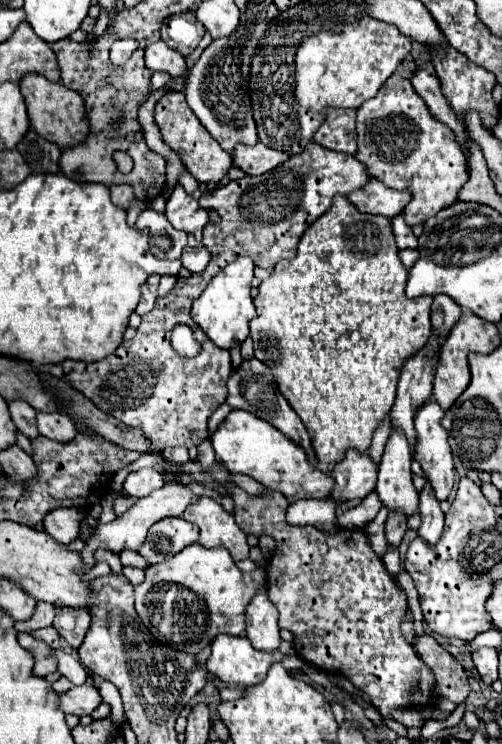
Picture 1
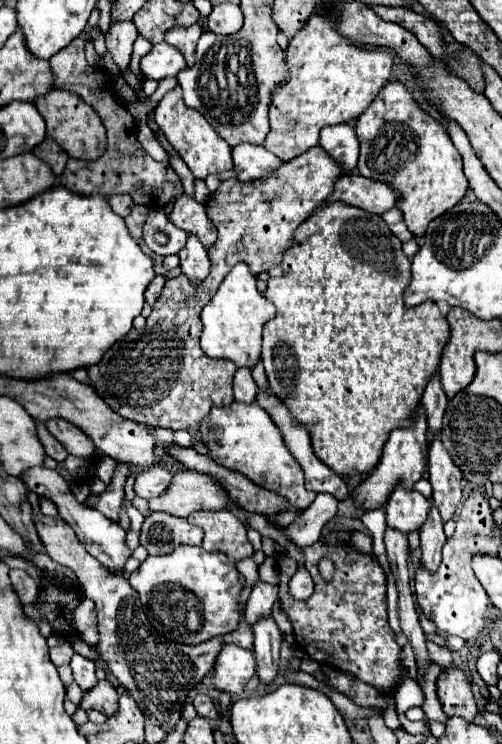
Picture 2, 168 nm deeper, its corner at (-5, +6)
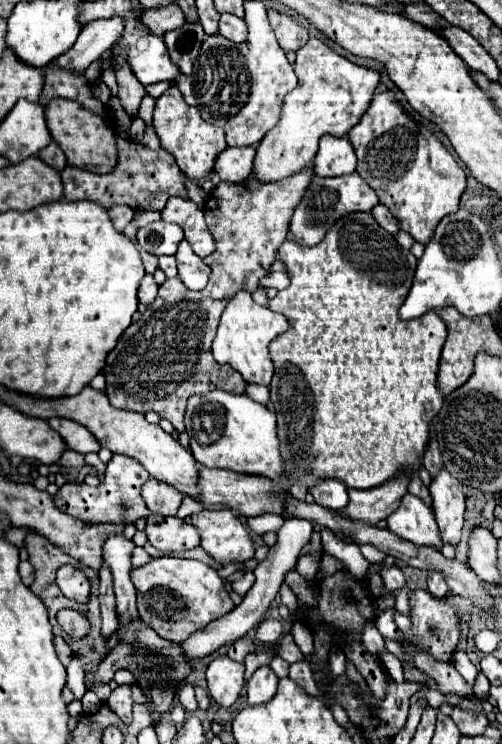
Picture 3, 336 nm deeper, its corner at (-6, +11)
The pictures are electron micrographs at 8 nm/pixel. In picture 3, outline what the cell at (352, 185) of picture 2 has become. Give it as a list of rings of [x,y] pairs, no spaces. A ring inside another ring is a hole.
[[[356,171],[350,175],[344,175],[344,177],[326,177],[326,179],[314,177],[310,181],[302,201],[294,209],[292,221],[288,225],[288,233],[290,233],[288,237],[304,247],[318,245],[324,239],[324,233],[328,233],[328,229],[340,217],[344,217],[348,213],[356,213],[356,211],[370,211],[376,203],[378,203],[378,197],[376,197],[374,189],[368,187],[368,183],[364,183]]]

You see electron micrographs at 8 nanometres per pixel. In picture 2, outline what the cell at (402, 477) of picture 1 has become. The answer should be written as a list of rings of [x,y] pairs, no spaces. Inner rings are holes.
[[[399,482],[385,504],[387,526],[397,528],[405,534],[411,530],[419,530],[427,520],[429,508],[429,500],[421,492],[409,490],[403,482]]]

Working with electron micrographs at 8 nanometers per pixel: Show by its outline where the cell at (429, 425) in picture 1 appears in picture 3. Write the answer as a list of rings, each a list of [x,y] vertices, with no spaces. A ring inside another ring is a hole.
[[[446,469],[432,479],[430,485],[432,495],[432,509],[440,529],[440,537],[444,543],[458,545],[462,537],[464,525],[464,491],[456,477],[452,477]]]

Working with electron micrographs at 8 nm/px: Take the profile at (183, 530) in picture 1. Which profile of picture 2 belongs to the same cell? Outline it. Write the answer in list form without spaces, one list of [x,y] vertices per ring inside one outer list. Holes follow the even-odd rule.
[[[163,514],[163,522],[159,524],[143,524],[141,528],[141,546],[145,546],[151,556],[169,554],[179,544],[199,546],[201,540],[203,530],[199,530],[199,526],[171,514]]]

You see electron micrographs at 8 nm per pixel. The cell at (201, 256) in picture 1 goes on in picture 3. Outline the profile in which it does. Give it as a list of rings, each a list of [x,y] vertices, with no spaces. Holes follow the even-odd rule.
[[[182,241],[182,243],[178,245],[176,259],[178,259],[178,275],[180,275],[182,283],[184,283],[188,289],[192,289],[192,291],[204,289],[206,283],[208,283],[210,269],[208,269],[208,265],[192,251],[192,247],[188,245],[188,241]]]

